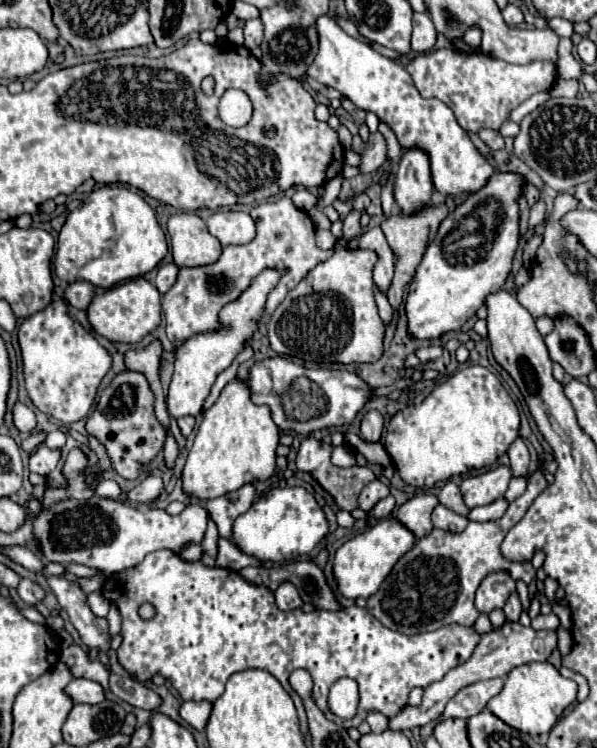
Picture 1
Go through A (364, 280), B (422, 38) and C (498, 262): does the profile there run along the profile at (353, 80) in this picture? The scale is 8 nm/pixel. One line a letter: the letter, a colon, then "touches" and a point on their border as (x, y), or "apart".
A: apart
B: apart
C: touches (484, 185)

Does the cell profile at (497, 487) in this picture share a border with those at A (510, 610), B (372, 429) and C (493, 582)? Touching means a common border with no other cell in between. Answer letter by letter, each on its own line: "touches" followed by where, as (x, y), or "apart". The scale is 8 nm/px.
A: apart
B: apart
C: apart

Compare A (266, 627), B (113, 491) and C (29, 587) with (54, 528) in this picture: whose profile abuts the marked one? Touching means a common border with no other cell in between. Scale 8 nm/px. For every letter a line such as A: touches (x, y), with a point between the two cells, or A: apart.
A: touches (142, 560)
B: touches (109, 497)
C: apart

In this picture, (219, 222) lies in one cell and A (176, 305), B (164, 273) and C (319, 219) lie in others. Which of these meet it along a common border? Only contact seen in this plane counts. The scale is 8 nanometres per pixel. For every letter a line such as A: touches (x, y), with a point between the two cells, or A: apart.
A: touches (255, 232)
B: apart
C: apart

